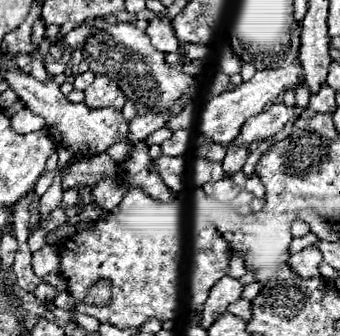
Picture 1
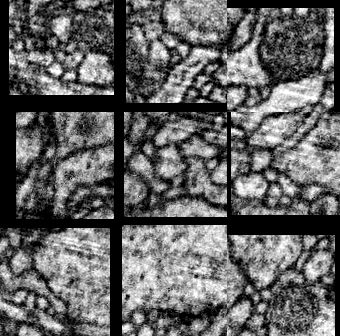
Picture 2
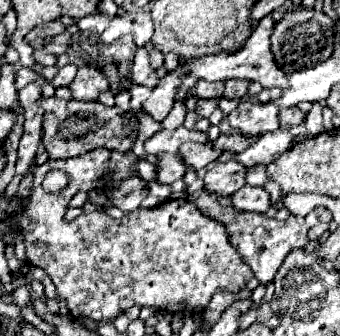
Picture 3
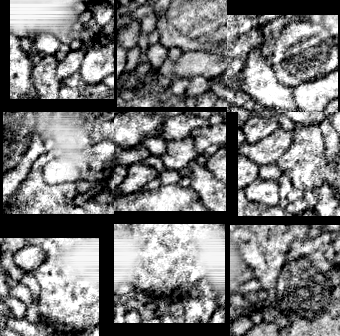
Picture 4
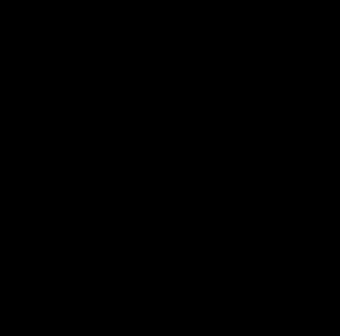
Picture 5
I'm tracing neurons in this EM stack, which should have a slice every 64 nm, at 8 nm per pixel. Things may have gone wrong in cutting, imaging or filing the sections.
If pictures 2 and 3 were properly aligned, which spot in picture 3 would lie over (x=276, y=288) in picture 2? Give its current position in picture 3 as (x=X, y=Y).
(x=282, y=278)

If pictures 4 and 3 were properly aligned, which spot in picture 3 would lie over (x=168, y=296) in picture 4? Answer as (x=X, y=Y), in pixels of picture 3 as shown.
(x=170, y=310)

